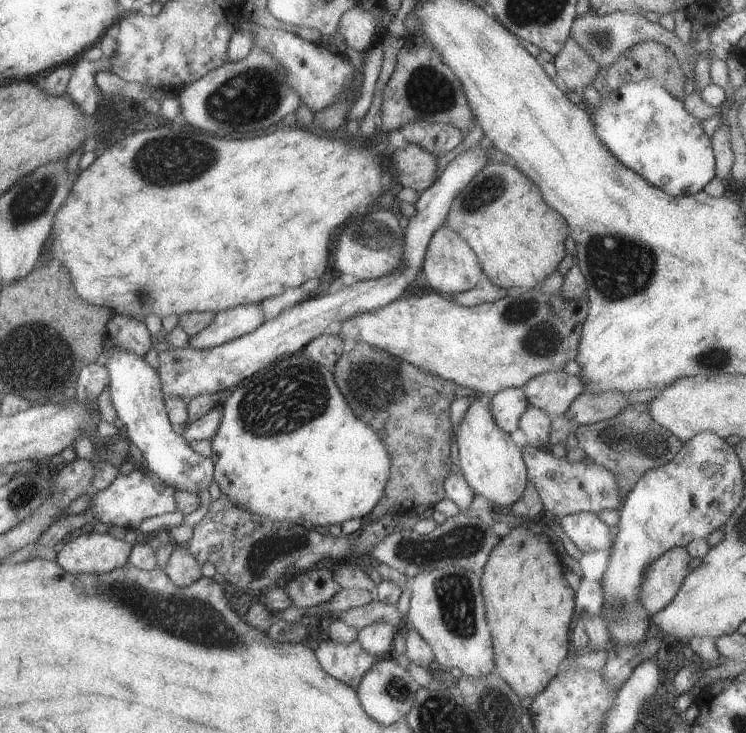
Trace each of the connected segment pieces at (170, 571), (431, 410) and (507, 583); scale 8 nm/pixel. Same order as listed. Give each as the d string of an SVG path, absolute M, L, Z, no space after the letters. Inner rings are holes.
M174 545L167 564L162 572L177 587L187 587L201 577L200 565L195 558L182 546Z
M358 341L350 352L343 352L333 366L333 378L347 405L357 418L367 422L385 444L390 457L390 476L382 496L371 510L372 520L384 515L395 516L409 513L417 506L433 508L445 497L442 483L450 474L449 448L452 427L449 419L449 406L457 398L457 385L446 379L418 370L415 366L388 355L369 344Z
M521 526L512 528L506 536L500 538L496 546L493 546L482 570L483 574L481 574L481 594L483 594L483 600L485 600L485 618L487 618L487 628L489 628L491 642L493 642L493 666L495 666L497 674L505 680L520 700L537 696L562 669L565 663L565 655L569 652L569 624L571 624L571 618L573 618L573 590L567 586L567 582L563 578L565 568L561 568L556 552L553 552L553 548L549 548L549 546L553 546L553 544L545 535L535 535Z

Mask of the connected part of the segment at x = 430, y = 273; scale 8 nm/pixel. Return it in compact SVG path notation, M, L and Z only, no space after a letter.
M446 224L431 236L424 255L422 271L425 274L425 285L428 289L441 296L450 297L470 290L477 285L483 275L473 250Z

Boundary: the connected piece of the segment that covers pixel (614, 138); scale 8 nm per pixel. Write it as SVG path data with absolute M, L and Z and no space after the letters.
M648 77L637 83L622 83L601 97L601 104L597 108L589 107L594 136L622 166L635 172L649 185L673 197L693 195L702 191L715 177L710 138L703 132L700 120L693 118L683 107L683 102L671 96L657 80Z

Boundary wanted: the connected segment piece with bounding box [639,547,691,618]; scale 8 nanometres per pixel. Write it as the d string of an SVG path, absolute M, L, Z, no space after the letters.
M672 547L649 564L639 588L639 602L649 618L673 600L685 575L691 570L689 561L685 547Z

